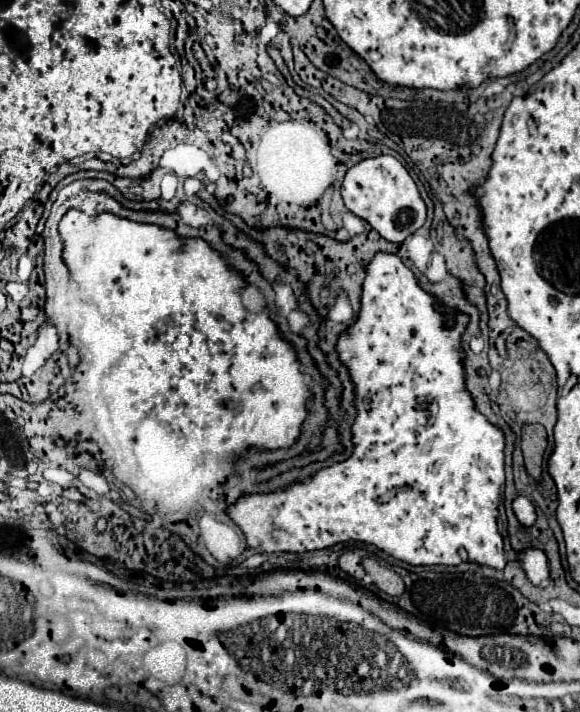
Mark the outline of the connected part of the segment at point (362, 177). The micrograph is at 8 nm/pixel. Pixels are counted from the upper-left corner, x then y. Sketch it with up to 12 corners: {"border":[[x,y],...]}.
{"border":[[392,155],[348,169],[348,211],[402,243],[426,221],[414,179]]}

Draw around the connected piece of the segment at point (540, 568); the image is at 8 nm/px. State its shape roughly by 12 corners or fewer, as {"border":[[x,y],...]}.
{"border":[[526,548],[523,570],[532,585],[550,579],[550,561],[542,549]]}

